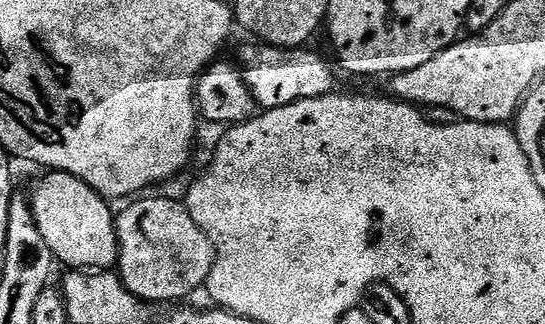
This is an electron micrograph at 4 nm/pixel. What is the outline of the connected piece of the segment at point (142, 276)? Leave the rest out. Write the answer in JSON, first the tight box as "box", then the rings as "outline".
{"box":[115,202,213,304],"outline":[[[129,202],[122,212],[116,217],[115,223],[117,226],[117,251],[119,253],[116,267],[119,269],[121,281],[125,283],[125,289],[133,296],[136,296],[138,301],[154,300],[155,303],[161,304],[164,300],[185,300],[192,292],[197,292],[206,287],[209,283],[209,275],[213,269],[213,247],[209,241],[209,235],[203,230],[199,230],[199,226],[195,222],[195,218],[191,218],[191,214],[185,208],[184,203],[177,204],[133,204],[137,202]]]}

